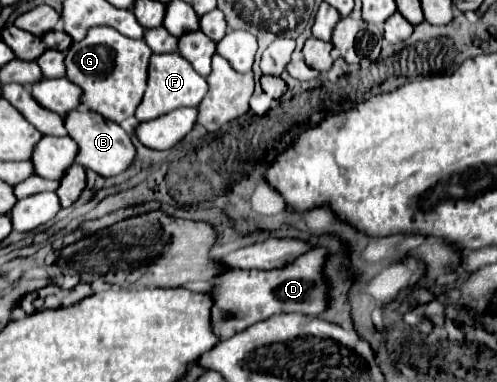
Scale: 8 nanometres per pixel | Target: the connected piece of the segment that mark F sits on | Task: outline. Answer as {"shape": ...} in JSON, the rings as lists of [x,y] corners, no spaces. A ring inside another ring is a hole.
{"shape":[[[180,53],[152,55],[150,69],[148,69],[148,89],[144,93],[142,103],[136,109],[136,119],[142,123],[142,121],[152,121],[156,117],[162,117],[180,107],[198,107],[206,91],[208,91],[206,79],[200,77]]]}

